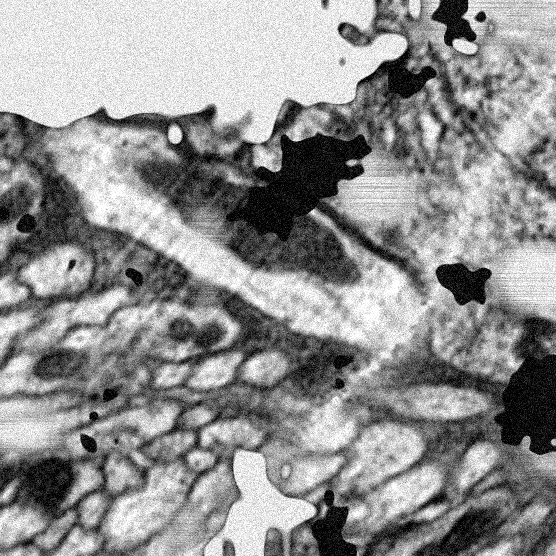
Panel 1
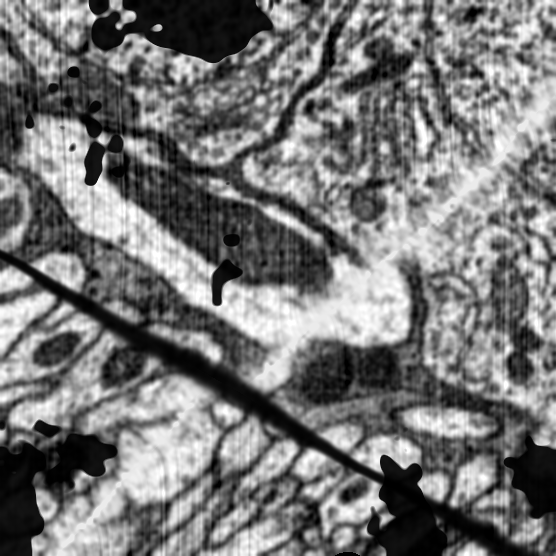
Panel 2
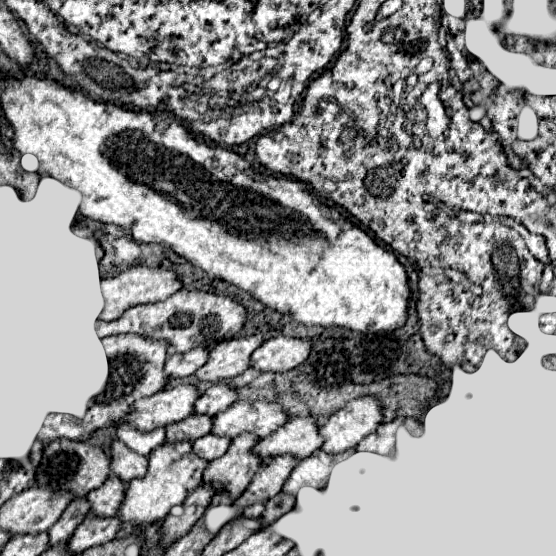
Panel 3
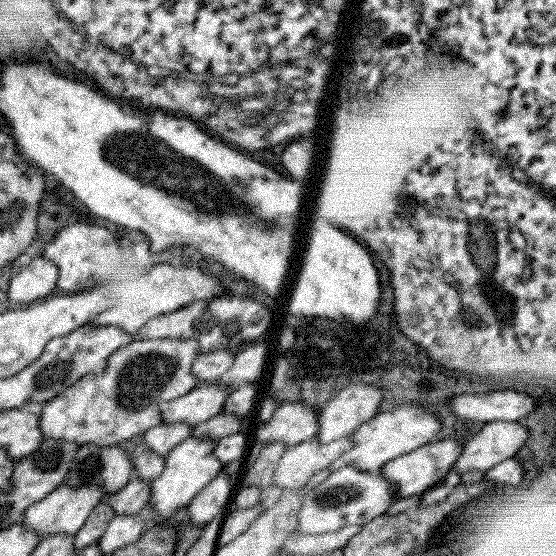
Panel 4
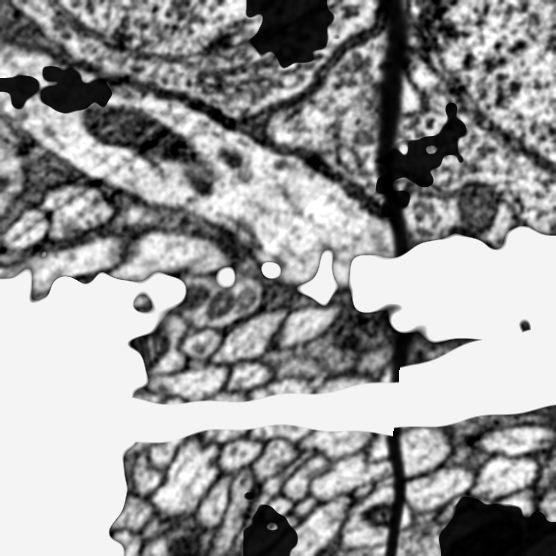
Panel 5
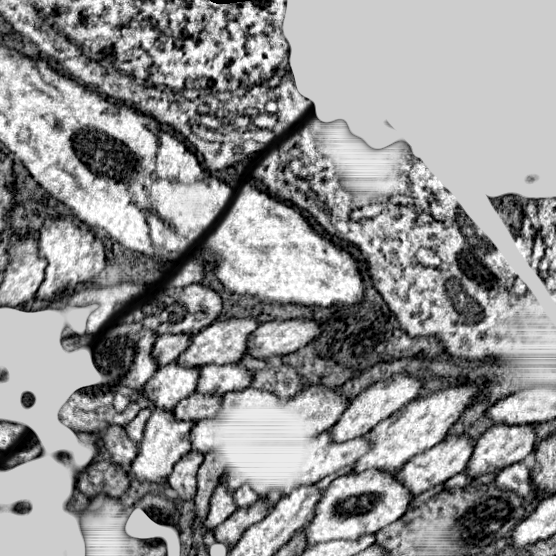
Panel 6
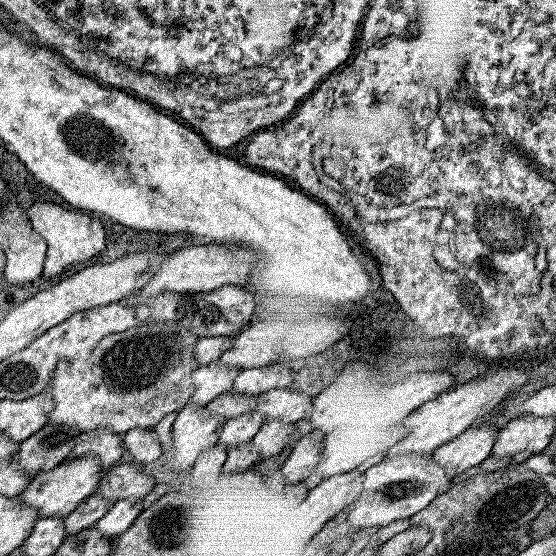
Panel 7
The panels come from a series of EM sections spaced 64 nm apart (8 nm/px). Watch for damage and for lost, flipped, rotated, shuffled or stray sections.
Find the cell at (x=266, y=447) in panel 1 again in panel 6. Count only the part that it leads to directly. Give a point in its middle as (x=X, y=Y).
(x=315, y=410)

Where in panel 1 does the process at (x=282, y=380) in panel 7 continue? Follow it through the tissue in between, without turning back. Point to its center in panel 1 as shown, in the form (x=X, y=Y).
(x=193, y=419)

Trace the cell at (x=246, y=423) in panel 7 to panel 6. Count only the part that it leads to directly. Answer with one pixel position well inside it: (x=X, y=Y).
(x=209, y=435)

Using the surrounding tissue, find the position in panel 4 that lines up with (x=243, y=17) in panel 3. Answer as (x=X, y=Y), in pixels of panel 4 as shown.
(x=262, y=22)

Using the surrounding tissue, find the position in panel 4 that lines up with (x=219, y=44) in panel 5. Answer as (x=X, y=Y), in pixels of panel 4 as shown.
(x=232, y=70)

